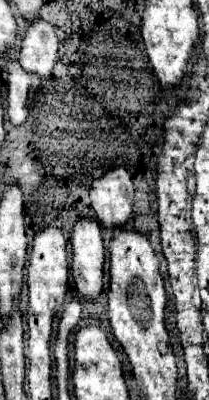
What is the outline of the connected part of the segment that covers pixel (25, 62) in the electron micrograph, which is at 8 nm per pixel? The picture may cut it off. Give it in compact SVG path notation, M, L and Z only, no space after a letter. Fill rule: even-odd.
M37 18L37 22L25 28L19 64L27 72L37 72L41 78L49 78L57 60L57 44L59 40L53 24Z

